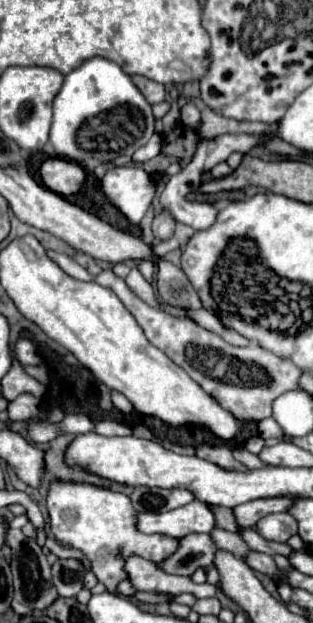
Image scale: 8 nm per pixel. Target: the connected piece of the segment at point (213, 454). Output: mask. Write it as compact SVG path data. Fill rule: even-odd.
M201 443L197 445L195 453L201 457L201 459L209 459L211 463L217 463L221 467L229 467L233 471L247 471L245 465L241 465L239 461L233 459L231 455L231 449L227 445L207 445L207 443Z

